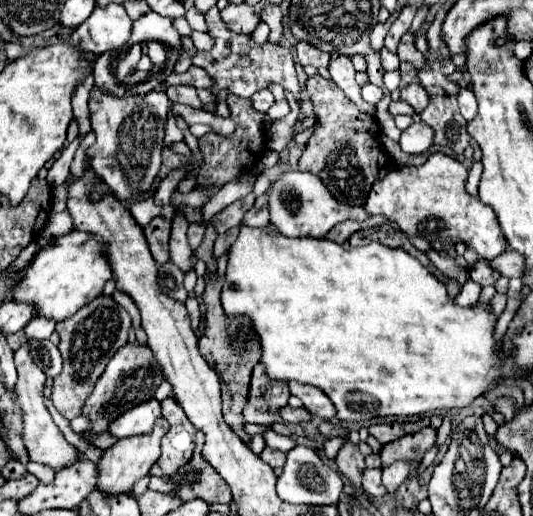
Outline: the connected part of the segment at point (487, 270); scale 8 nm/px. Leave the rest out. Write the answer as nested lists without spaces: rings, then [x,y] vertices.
[[[477,259],[473,265],[471,265],[471,269],[469,269],[469,275],[471,275],[471,279],[473,281],[477,281],[479,285],[493,285],[501,275],[499,275],[499,271],[495,271],[491,265],[489,265],[489,261],[487,259]]]

